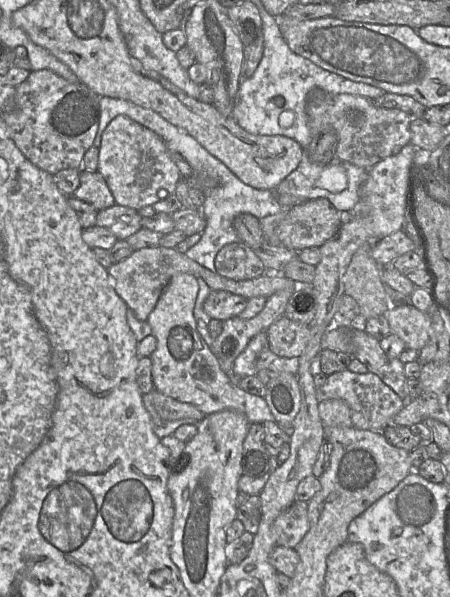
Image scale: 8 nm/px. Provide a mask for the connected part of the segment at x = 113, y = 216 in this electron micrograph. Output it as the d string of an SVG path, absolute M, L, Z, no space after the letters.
M115 203L98 211L96 225L107 228L117 239L126 240L142 228L141 219L137 210Z

